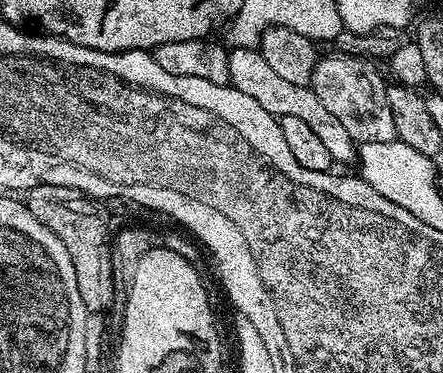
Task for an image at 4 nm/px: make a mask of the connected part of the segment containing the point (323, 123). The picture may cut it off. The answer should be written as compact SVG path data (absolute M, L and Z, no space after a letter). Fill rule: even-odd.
M230 48L230 61L228 62L228 74L230 75L230 87L240 90L240 94L248 94L248 98L256 98L268 114L279 118L300 118L307 123L316 133L316 138L332 154L335 165L354 164L358 159L358 148L352 134L344 130L344 125L332 115L332 110L324 107L324 102L316 98L314 89L309 86L296 86L284 78L278 77L264 62L261 51L252 48Z

